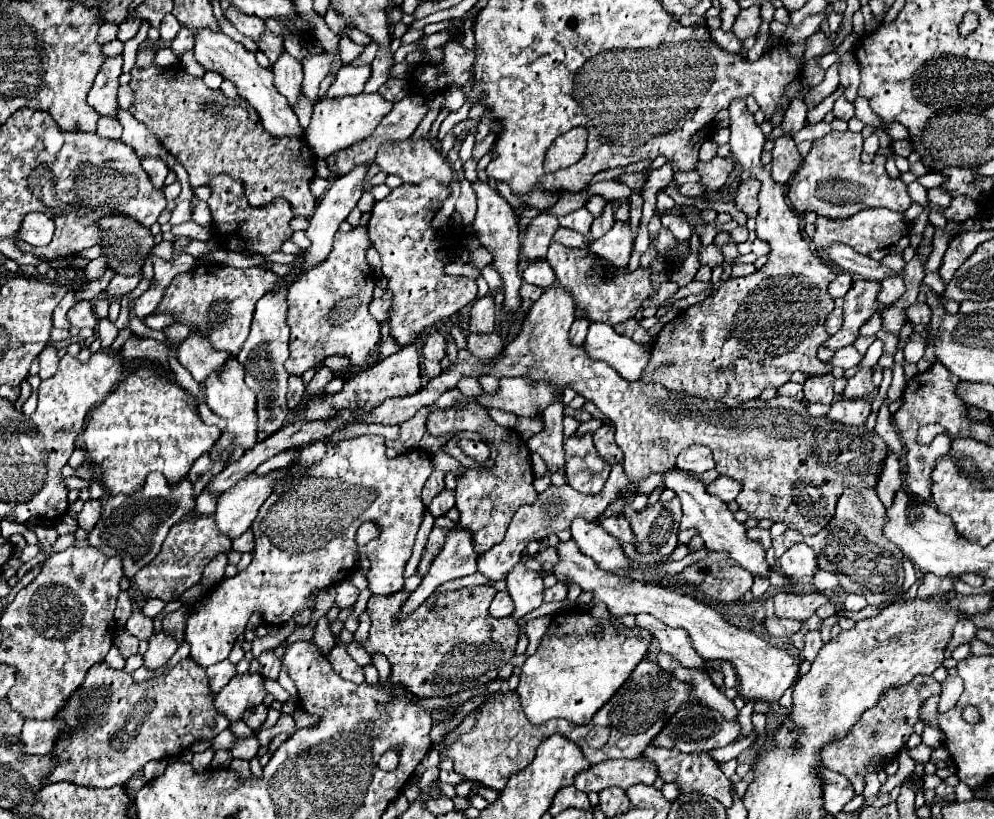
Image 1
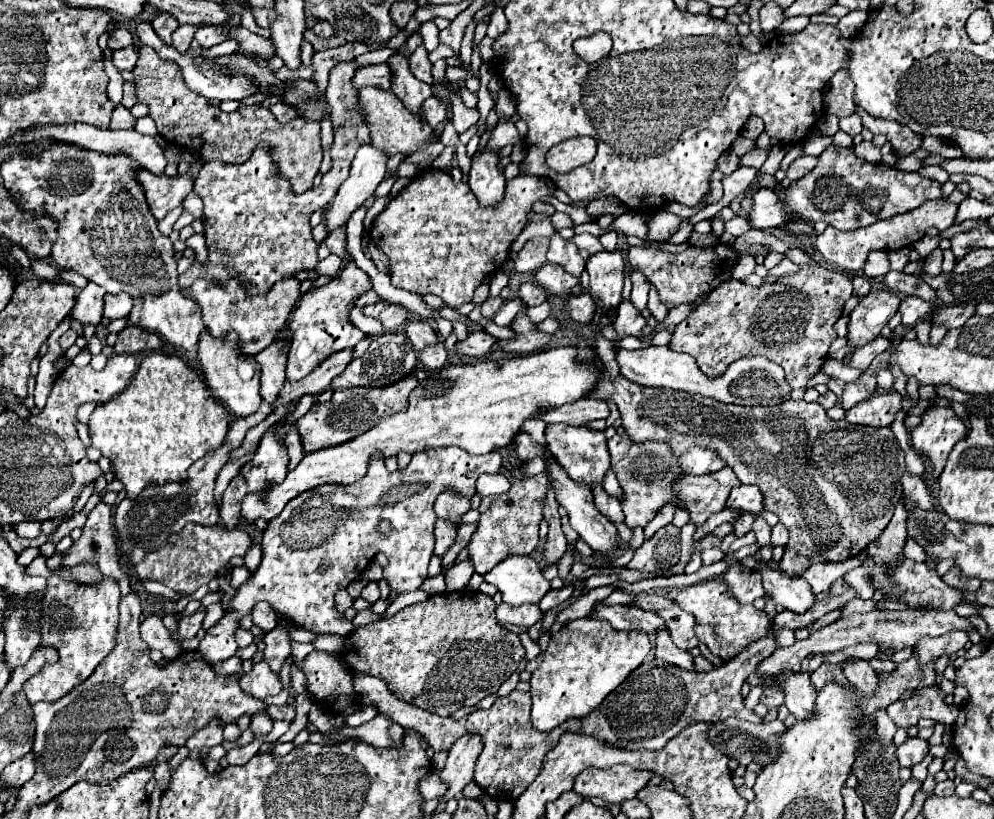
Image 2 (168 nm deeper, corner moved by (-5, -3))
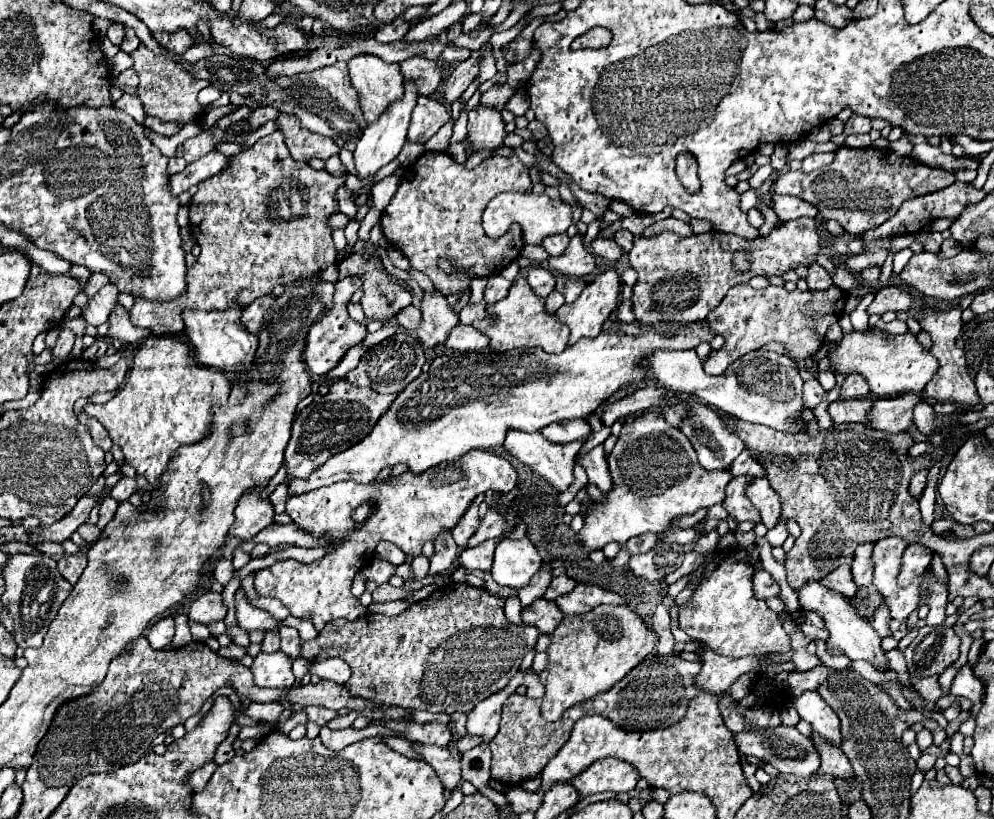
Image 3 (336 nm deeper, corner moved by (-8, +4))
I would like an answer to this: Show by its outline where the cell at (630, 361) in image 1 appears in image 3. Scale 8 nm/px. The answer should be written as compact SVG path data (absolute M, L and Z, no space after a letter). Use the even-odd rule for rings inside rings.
M696 350L654 352L654 356L650 356L650 374L664 388L698 396L704 404L718 408L728 416L754 424L764 424L790 434L798 434L808 428L808 420L802 418L806 404L802 398L802 378L798 374L798 366L794 360L776 352L750 352L734 360L732 366L728 366L728 370L720 376L708 376L702 370L702 362L696 356Z

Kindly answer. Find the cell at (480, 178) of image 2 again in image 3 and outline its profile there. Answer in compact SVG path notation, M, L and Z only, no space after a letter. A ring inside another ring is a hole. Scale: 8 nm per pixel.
M478 104L468 112L468 140L474 150L498 148L504 142L504 120L496 108Z

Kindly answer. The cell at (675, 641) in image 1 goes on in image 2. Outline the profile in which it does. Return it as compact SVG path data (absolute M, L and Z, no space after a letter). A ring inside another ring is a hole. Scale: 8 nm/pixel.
M595 603L591 617L607 619L619 631L643 631L649 635L659 633L659 629L667 631L663 619L659 615L651 615L649 611L639 611L627 605L603 605Z

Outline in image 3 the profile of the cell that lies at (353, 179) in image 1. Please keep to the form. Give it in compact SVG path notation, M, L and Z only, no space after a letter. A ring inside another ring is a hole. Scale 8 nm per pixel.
M406 82L404 84L404 96L400 100L392 102L378 116L376 122L366 126L366 130L364 130L360 142L356 144L356 150L354 150L354 162L356 162L356 170L358 170L358 178L360 180L366 180L368 176L374 176L382 166L386 166L388 162L392 162L400 154L400 150L402 150L402 146L406 142L406 130L408 130L410 114L412 114L412 110L416 106L416 100L418 100L416 84L414 82L410 82L410 84Z

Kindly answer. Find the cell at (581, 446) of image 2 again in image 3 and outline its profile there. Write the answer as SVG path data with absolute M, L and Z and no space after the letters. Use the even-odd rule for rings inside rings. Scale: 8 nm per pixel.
M568 420L568 422L558 422L558 424L548 424L546 428L542 428L542 434L558 444L566 444L566 442L574 442L580 440L582 436L588 436L590 424L586 420Z

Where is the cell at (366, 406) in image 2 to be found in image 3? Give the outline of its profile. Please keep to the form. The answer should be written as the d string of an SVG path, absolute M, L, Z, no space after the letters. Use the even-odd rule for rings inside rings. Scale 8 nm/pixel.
M336 380L330 386L330 392L320 402L312 402L296 414L296 424L292 426L292 436L284 454L286 476L290 480L294 478L306 480L334 454L344 452L350 446L358 444L374 428L374 424L388 410L394 398L396 394L378 394L370 388L352 386L348 380Z

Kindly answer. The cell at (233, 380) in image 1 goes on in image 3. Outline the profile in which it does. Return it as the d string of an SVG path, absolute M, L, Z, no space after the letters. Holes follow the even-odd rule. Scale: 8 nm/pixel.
M232 304L222 312L202 312L202 310L184 310L182 318L186 324L186 334L192 340L196 348L196 358L202 366L212 366L222 372L234 372L242 374L246 368L250 368L256 348L258 348L258 336L248 332L242 322L242 306Z

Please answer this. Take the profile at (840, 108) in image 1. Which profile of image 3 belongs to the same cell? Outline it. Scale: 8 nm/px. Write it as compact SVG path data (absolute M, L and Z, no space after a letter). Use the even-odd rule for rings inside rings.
M852 114L852 116L848 118L848 122L844 124L844 132L842 132L842 136L850 136L850 134L868 134L870 130L872 130L872 126L870 126L870 118Z

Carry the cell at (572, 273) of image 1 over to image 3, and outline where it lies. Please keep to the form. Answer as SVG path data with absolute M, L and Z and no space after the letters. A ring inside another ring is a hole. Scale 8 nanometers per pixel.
M552 234L552 236L546 236L546 238L542 240L542 246L546 248L546 252L548 252L550 256L560 256L560 254L566 250L568 242L570 242L568 234Z

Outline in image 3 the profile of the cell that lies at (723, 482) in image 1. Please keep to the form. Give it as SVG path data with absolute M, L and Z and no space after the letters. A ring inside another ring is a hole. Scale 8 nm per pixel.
M756 478L746 492L752 500L752 504L758 508L760 516L762 516L762 524L770 530L776 526L778 518L780 518L780 498L778 494L772 490L772 486L768 484L766 478Z

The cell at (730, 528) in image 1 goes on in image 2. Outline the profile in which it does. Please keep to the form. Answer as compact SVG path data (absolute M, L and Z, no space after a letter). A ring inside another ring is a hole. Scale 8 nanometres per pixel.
M757 563L755 567L763 579L763 587L765 593L779 605L783 605L789 611L795 613L803 613L807 609L811 609L811 605L815 605L815 595L809 587L809 583L805 583L805 579L801 577L787 577L781 571L769 567L769 563Z

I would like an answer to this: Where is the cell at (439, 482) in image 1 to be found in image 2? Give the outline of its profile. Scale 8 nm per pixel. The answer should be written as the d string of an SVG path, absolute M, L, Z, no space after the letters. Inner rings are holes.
M451 487L441 491L437 495L437 499L435 499L435 513L437 513L437 517L451 519L451 521L455 521L459 525L461 517L465 515L465 511L469 511L469 499L463 497L461 493L457 493Z

